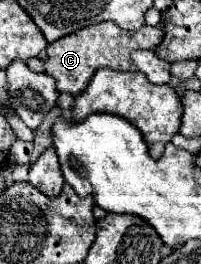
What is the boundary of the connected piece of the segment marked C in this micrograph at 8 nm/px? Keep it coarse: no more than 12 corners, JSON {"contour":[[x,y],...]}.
{"contour":[[86,26],[30,58],[58,92],[78,96],[98,68],[132,70],[130,52],[152,50],[164,30]]}

